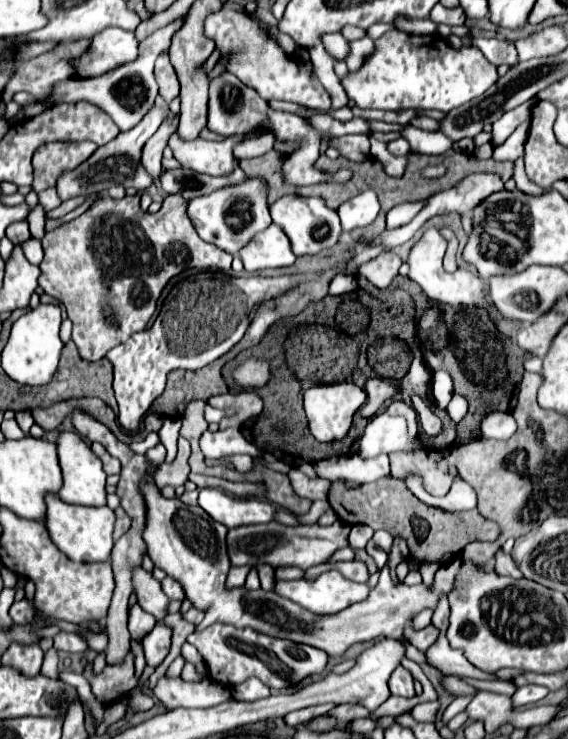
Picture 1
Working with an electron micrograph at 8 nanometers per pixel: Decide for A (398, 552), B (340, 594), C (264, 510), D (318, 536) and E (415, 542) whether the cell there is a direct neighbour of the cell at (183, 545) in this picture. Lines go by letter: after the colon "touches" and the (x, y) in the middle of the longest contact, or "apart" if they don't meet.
A: touches (391, 579)
B: touches (318, 613)
C: touches (211, 516)
D: touches (226, 548)
E: touches (450, 559)

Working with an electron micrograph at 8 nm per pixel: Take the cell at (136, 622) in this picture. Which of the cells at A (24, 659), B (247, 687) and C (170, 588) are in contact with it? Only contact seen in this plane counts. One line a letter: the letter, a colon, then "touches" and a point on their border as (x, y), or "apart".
A: apart
B: apart
C: apart

